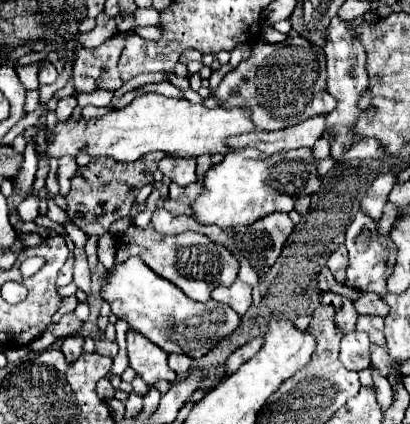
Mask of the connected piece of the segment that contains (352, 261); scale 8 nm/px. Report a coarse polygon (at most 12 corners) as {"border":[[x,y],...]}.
{"border":[[363,208],[347,228],[347,284],[387,290],[391,250]]}

